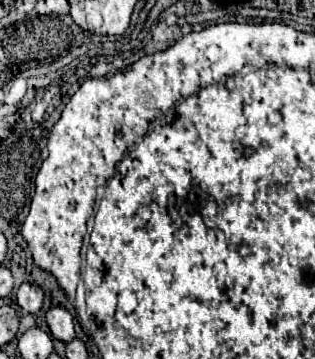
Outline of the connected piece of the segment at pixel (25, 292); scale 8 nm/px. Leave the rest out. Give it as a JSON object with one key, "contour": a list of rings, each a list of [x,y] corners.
{"contour":[[[23,283],[17,291],[17,305],[25,313],[37,313],[43,305],[43,291],[33,283]]]}

